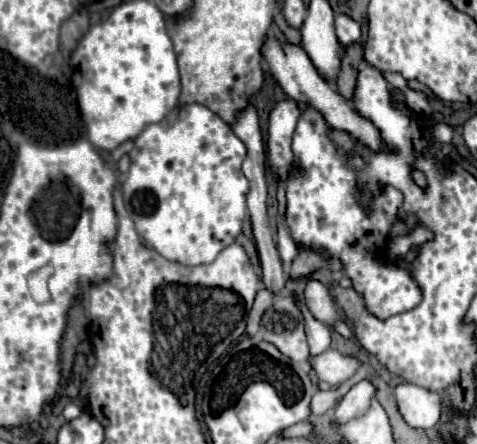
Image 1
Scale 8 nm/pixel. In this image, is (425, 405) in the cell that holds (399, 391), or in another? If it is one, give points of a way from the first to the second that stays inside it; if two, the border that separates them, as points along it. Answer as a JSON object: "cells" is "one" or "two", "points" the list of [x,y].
{"cells":"one","points":[[411,401]]}

